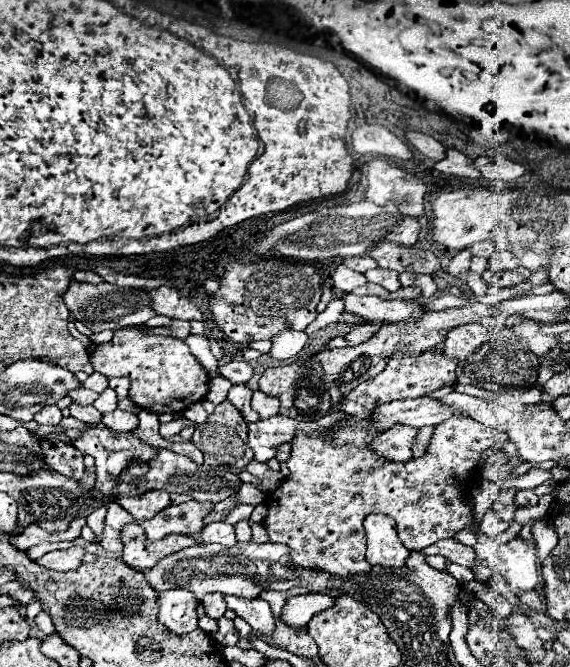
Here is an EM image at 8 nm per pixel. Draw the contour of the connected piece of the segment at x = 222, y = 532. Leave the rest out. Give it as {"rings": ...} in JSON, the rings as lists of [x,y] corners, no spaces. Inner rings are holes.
{"rings":[[[211,522],[203,528],[201,532],[201,540],[207,544],[207,542],[215,542],[215,544],[223,544],[223,546],[233,546],[237,544],[237,538],[235,538],[235,530],[231,524],[227,522]]]}

